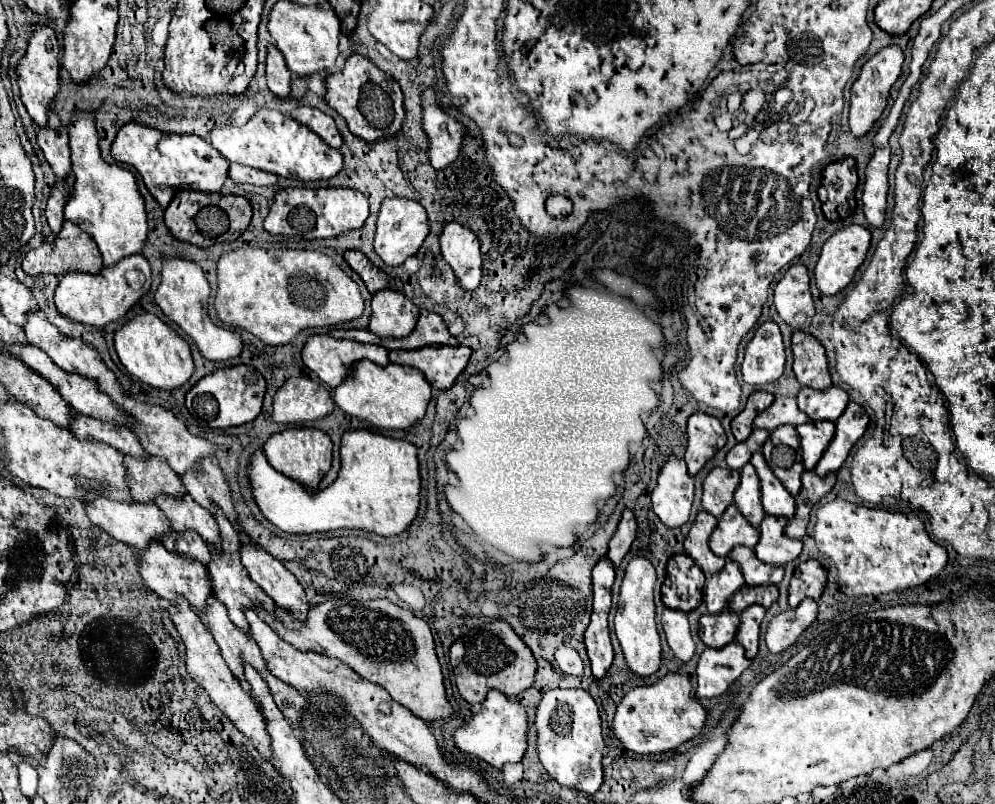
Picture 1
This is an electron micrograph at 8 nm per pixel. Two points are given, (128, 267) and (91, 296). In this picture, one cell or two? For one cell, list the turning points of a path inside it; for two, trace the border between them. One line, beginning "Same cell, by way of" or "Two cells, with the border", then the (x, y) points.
Same cell, by way of (121, 270), (111, 283), (108, 293)

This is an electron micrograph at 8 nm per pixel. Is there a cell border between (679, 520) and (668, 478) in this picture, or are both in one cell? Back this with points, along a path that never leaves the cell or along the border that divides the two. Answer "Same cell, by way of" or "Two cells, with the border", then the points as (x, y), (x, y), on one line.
Same cell, by way of (676, 516)

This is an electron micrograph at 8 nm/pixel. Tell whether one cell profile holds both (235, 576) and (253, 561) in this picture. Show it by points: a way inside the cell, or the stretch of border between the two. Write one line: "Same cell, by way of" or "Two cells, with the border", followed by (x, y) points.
Two cells, with the border (242, 543), (240, 559), (243, 566), (249, 573), (251, 580), (257, 583), (266, 592), (266, 595), (275, 601), (276, 606)

